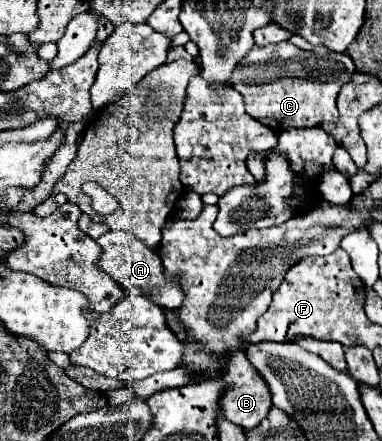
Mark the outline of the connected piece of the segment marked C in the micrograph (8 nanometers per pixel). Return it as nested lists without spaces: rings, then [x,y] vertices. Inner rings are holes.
[[[283,41],[279,45],[253,45],[251,51],[235,65],[235,71],[231,75],[231,87],[237,89],[243,99],[247,113],[263,123],[265,127],[271,127],[273,131],[281,133],[291,127],[319,127],[323,123],[337,123],[339,113],[335,99],[343,87],[351,79],[355,71],[355,63],[345,53],[315,53],[315,51],[303,51],[291,45],[289,41]]]

